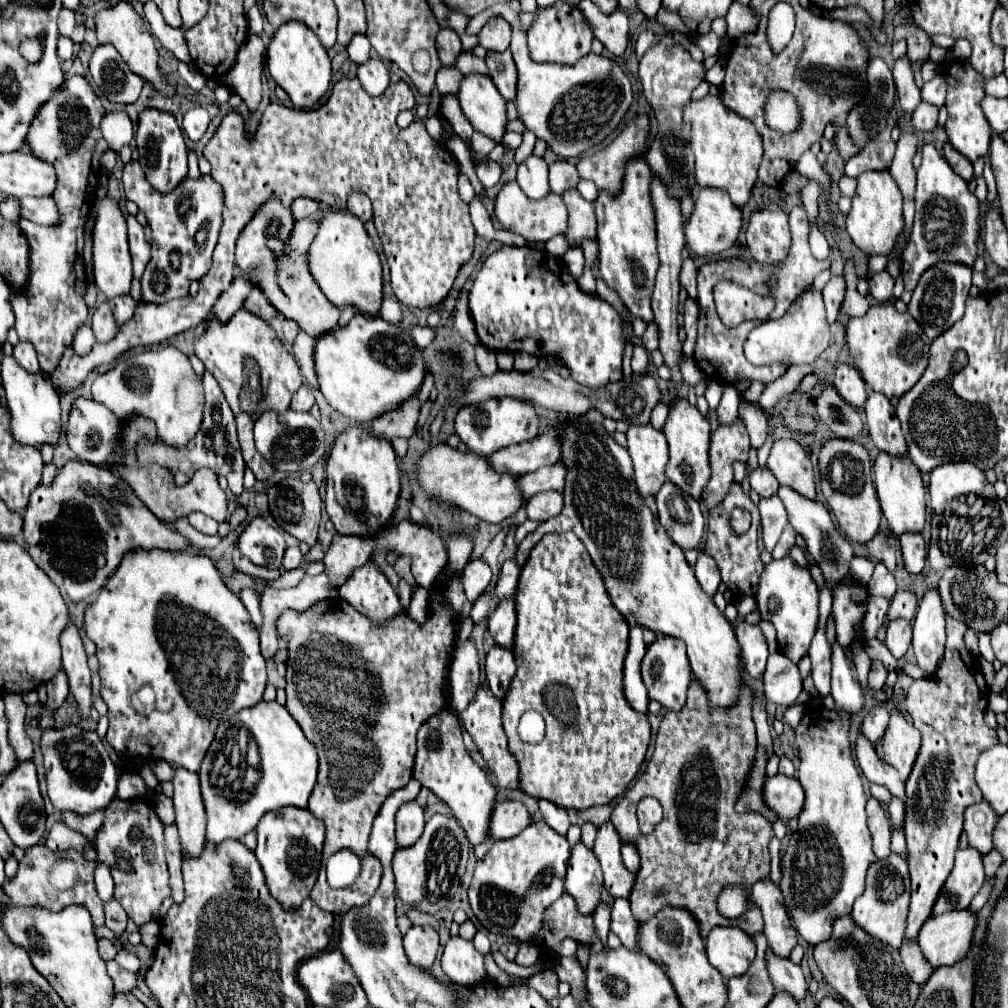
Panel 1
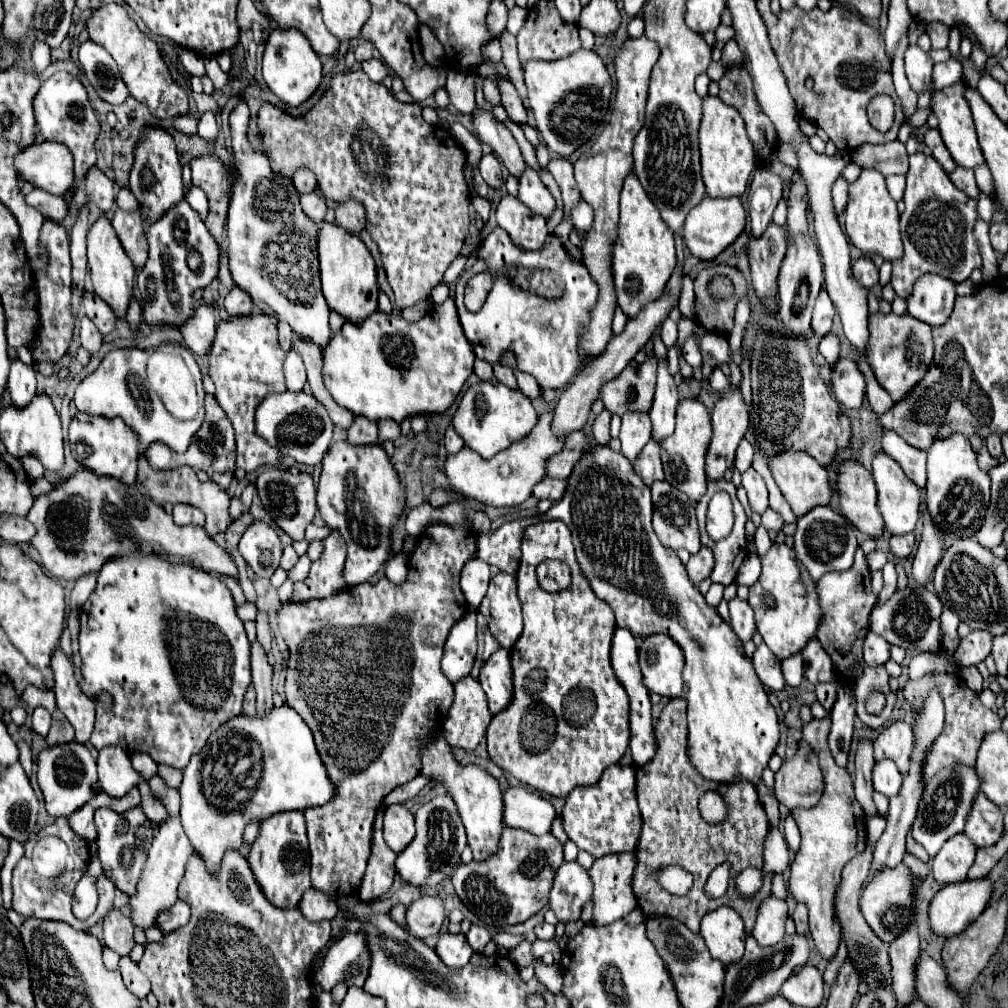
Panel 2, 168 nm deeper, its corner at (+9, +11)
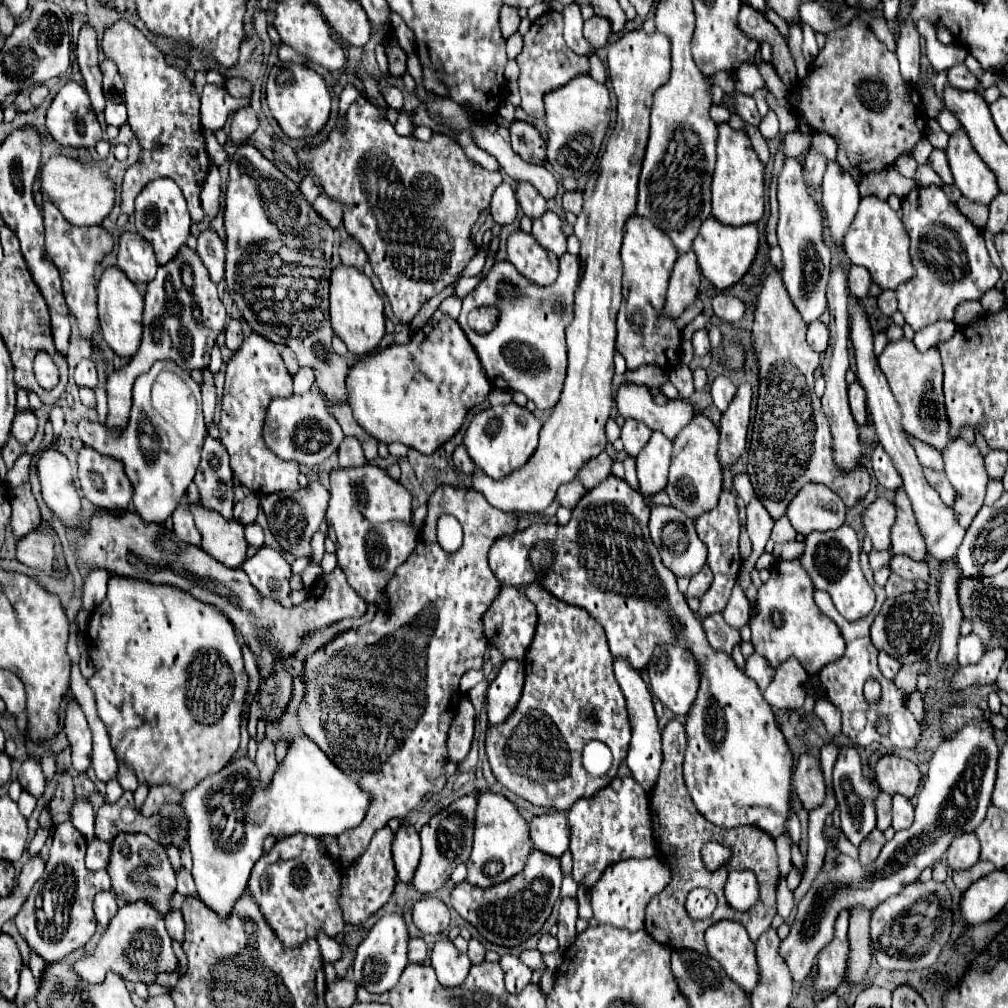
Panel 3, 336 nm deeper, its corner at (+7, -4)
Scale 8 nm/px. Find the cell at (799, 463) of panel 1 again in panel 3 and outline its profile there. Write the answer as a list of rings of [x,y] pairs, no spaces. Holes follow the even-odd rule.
[[[808,483],[792,499],[786,511],[796,533],[808,537],[812,531],[828,531],[844,525],[846,507],[840,497],[836,497],[828,487]]]

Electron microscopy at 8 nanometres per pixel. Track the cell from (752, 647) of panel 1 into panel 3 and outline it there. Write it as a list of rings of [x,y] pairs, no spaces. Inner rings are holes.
[[[736,583],[734,589],[732,589],[732,595],[728,599],[728,605],[724,609],[724,619],[728,625],[732,625],[734,629],[742,629],[748,621],[750,621],[750,615],[748,615],[748,601],[744,597],[744,591],[742,587]]]

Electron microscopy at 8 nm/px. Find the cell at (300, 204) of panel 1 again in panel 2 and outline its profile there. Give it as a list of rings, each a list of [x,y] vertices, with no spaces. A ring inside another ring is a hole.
[[[302,168],[298,174],[294,174],[292,178],[298,194],[310,194],[316,190],[316,180],[314,180],[314,174],[312,172],[306,172],[306,168]]]

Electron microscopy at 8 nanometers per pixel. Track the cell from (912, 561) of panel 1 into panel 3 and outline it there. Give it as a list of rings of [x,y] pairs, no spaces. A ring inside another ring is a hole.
[[[894,555],[890,559],[890,569],[892,573],[900,575],[902,579],[922,579],[922,581],[928,581],[930,579],[930,569],[928,569],[928,563],[916,563],[912,559],[906,559],[906,555]]]

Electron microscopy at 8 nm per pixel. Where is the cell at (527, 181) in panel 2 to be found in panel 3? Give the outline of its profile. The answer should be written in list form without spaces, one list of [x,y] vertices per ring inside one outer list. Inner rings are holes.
[[[544,213],[544,219],[536,219],[532,225],[534,239],[546,249],[552,251],[556,257],[566,253],[566,235],[562,231],[562,221],[554,213]]]

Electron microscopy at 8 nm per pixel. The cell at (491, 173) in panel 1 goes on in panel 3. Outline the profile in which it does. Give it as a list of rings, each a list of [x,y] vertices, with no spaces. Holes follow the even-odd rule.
[[[502,183],[494,197],[492,197],[492,205],[490,205],[490,213],[494,217],[494,221],[498,225],[508,225],[516,219],[516,213],[518,213],[518,201],[516,201],[516,195],[512,191],[512,187],[508,183]]]

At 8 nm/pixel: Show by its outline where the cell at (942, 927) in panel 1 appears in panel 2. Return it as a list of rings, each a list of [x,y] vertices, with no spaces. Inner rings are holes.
[[[988,878],[966,880],[966,884],[942,888],[928,908],[930,930],[940,938],[958,936],[984,912],[990,892],[992,882]]]

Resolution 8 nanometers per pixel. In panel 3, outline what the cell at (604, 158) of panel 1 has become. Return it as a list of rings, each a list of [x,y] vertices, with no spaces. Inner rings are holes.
[[[642,29],[626,33],[622,39],[608,47],[608,75],[618,99],[618,121],[612,135],[606,143],[606,151],[599,164],[594,187],[584,191],[584,211],[578,215],[574,225],[574,235],[580,241],[580,279],[574,293],[574,321],[566,329],[566,345],[568,345],[568,375],[564,381],[564,389],[560,401],[552,409],[550,419],[544,423],[540,431],[540,443],[530,461],[512,475],[496,481],[488,475],[476,471],[472,475],[472,487],[486,495],[486,501],[500,511],[516,511],[516,513],[538,513],[544,511],[556,497],[556,491],[562,483],[572,481],[580,467],[598,457],[606,447],[606,421],[612,411],[612,387],[610,381],[614,377],[614,351],[616,351],[616,315],[622,303],[622,261],[620,250],[622,246],[622,229],[628,217],[634,215],[636,209],[636,193],[638,193],[638,175],[640,163],[646,151],[648,141],[648,119],[652,107],[652,95],[658,87],[662,87],[670,77],[670,39],[658,31],[646,33]]]

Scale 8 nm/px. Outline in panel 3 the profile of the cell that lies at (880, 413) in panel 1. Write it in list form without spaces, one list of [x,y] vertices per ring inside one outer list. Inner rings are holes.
[[[924,469],[924,475],[928,479],[928,483],[938,491],[942,503],[946,507],[954,507],[954,497],[956,497],[956,491],[952,487],[952,483],[948,481],[946,473],[944,471],[934,471],[934,469]]]

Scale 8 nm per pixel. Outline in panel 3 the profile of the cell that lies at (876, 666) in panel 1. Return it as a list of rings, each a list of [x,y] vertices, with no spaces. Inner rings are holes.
[[[880,651],[880,655],[878,655],[878,667],[880,667],[880,671],[882,671],[882,675],[884,675],[886,679],[894,679],[902,665],[900,665],[896,659],[892,659],[888,653],[882,653],[882,651]]]

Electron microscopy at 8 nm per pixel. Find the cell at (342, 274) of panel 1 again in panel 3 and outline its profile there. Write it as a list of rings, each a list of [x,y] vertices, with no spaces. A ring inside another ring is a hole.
[[[338,267],[332,271],[330,279],[330,319],[332,319],[332,329],[334,333],[346,343],[350,353],[356,355],[366,355],[372,353],[382,337],[386,335],[384,331],[384,303],[380,295],[374,291],[370,279],[356,271],[354,267]]]

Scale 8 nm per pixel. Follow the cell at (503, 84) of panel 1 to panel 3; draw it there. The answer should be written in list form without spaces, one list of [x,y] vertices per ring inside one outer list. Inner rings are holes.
[[[516,121],[510,127],[512,135],[512,149],[528,163],[544,165],[546,163],[546,139],[540,135],[540,131],[524,121]]]

